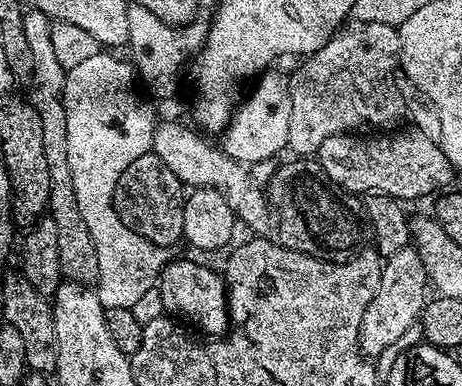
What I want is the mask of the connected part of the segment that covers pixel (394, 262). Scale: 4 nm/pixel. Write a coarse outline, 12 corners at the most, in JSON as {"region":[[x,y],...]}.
{"region":[[411,245],[387,255],[360,325],[375,360],[417,325],[430,294]]}

